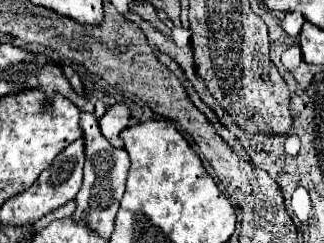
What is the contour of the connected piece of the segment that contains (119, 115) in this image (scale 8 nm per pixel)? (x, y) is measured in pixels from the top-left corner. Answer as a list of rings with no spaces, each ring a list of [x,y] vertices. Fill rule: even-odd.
[[[115,103],[115,105],[111,105],[111,107],[105,111],[105,115],[99,119],[101,133],[105,135],[105,139],[107,139],[113,147],[123,147],[123,141],[119,139],[119,133],[127,127],[129,117],[131,117],[129,107],[123,105],[123,103]]]

